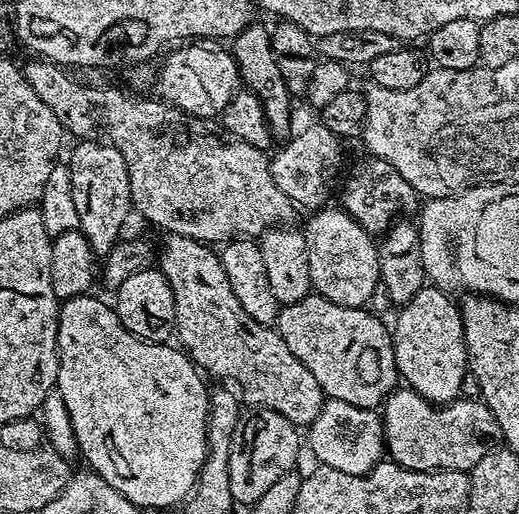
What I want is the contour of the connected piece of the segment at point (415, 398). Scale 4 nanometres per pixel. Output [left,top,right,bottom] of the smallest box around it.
[381,388,503,472]

